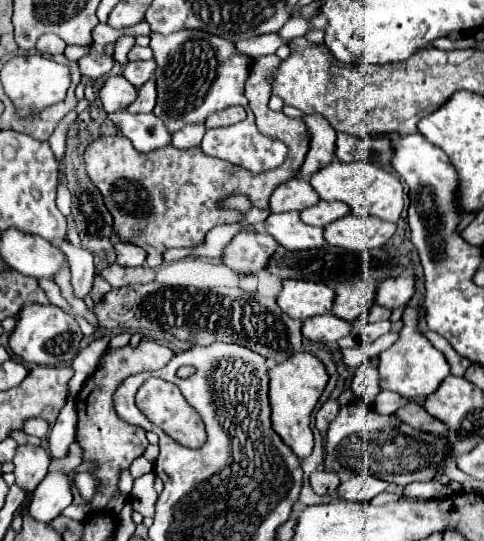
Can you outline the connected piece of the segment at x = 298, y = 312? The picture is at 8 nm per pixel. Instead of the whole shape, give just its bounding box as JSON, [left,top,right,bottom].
[278,280,334,320]

